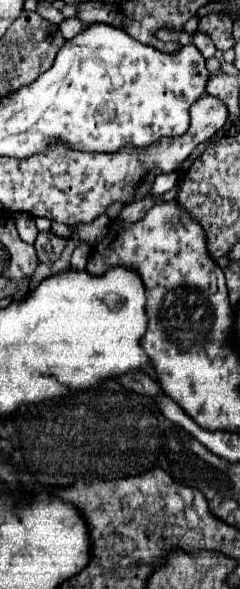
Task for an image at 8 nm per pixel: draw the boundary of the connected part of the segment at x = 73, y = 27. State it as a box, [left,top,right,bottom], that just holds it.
[59,17,87,40]

